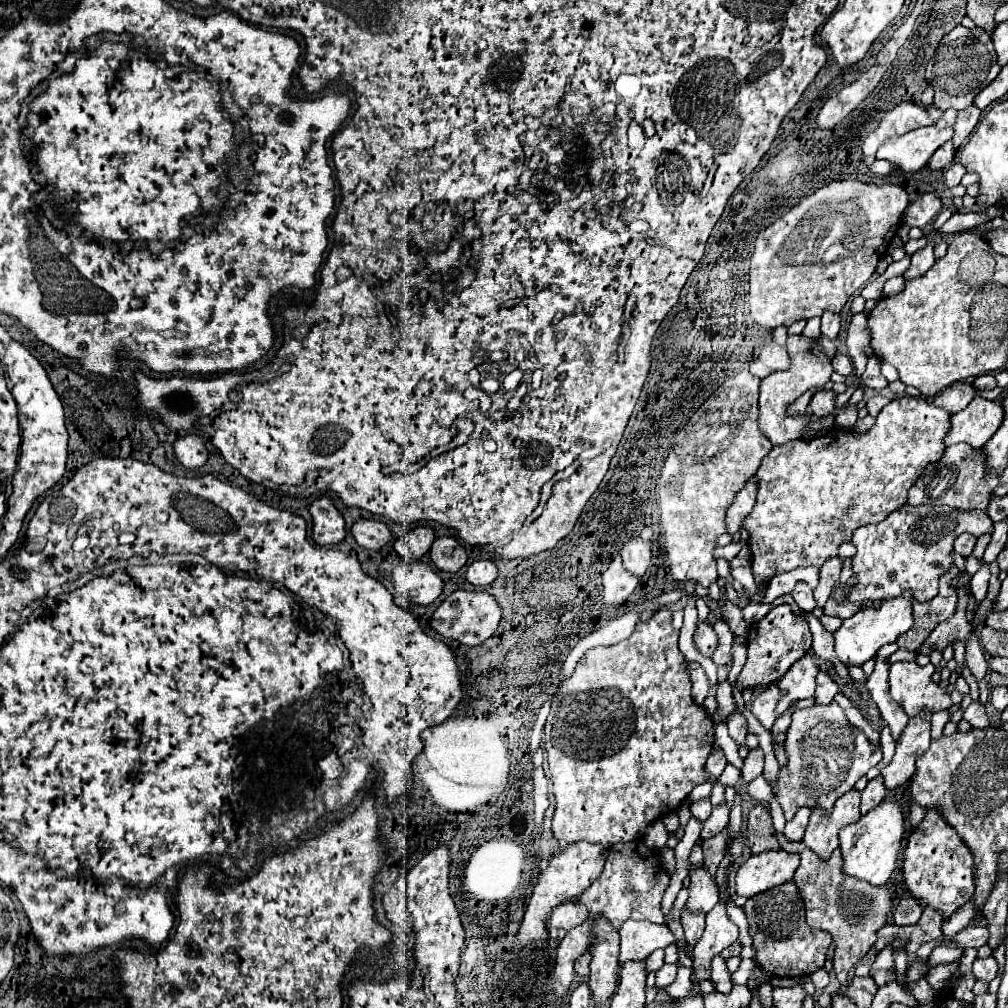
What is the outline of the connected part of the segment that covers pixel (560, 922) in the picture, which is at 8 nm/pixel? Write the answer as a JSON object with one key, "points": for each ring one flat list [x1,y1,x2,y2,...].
{"points":[[565,902,565,904,559,904,555,908,555,912,551,912,549,916,549,926,559,930,569,930,571,926,579,924,579,920,583,920,583,916,587,916,587,908,579,908,579,904,573,904,573,902]]}

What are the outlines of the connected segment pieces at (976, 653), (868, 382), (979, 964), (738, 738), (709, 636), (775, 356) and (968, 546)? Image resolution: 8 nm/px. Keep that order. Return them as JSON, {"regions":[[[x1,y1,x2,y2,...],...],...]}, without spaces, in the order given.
{"regions":[[[975,632,975,640,971,640,971,644,967,644,965,650,967,650,967,668,971,670,975,680,983,680,987,674,987,660,983,648,979,646,977,632]],[[871,356,871,358,869,358,869,362,867,362,867,368,865,368,863,376,861,376,861,380,863,380,863,384,865,384,867,388,881,390,881,388,887,388,887,386,889,386,889,382,881,376,879,366,881,366,881,364,879,364,879,360,877,360,875,356]],[[987,956,987,958,975,958,973,962,973,974,977,980,985,980,985,982,991,982,995,978,999,970,999,964,993,956]],[[731,712,729,714,729,718,727,718,727,728,729,728,729,736,739,744,739,746,743,746,745,744,745,734,747,734,747,724,745,724,745,720,741,718,741,712]],[[698,621,694,633,694,642,697,650,699,650,705,658,711,658,718,645,718,638,712,625,707,621]],[[769,342,757,360,751,362,751,374,757,378,765,378,777,370,787,370,791,366,791,358,787,354,787,348,777,344,777,342]],[[961,534,961,536,955,540,953,550,955,550,957,554,961,554,961,556,967,556,967,554,971,554,975,542,977,542,977,538,975,538,973,534]]]}

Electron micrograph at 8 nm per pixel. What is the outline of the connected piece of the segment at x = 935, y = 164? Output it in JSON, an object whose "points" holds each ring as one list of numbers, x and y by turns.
{"points":[[945,142,929,160,929,168,931,170,943,170,949,168,955,162,955,148,953,142]]}

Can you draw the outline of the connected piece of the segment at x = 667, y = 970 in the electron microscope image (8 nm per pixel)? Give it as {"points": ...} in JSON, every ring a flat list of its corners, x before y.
{"points":[[663,964,657,972,657,986,669,986,677,976,677,964]]}

